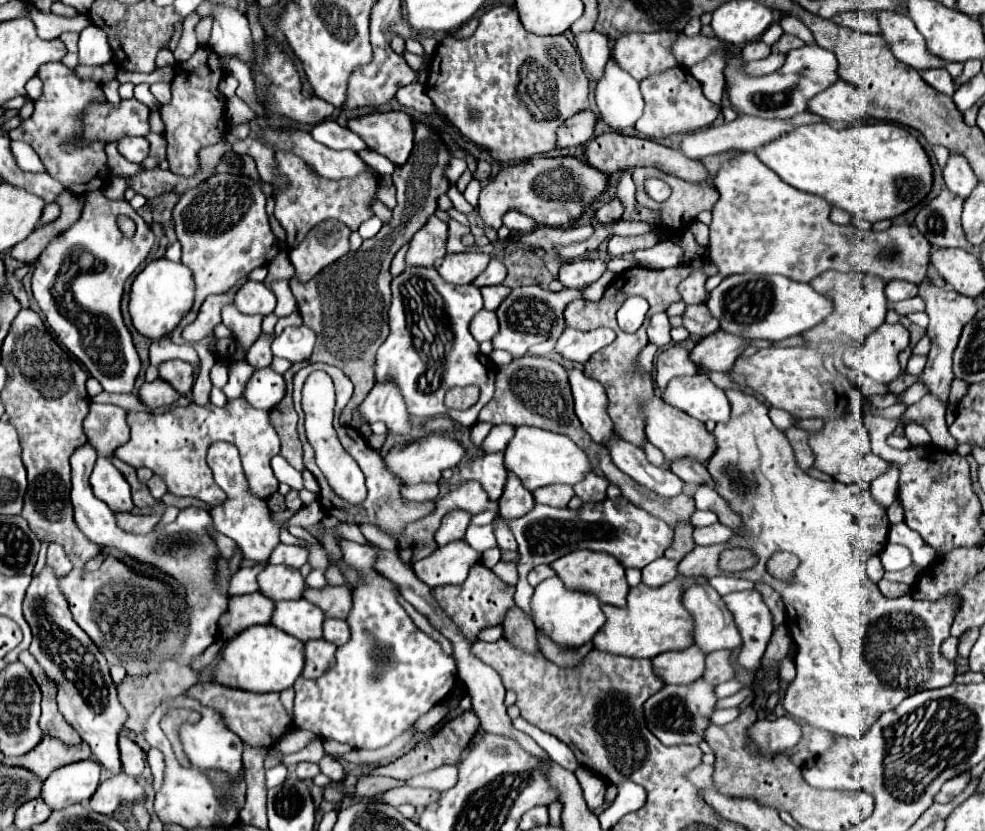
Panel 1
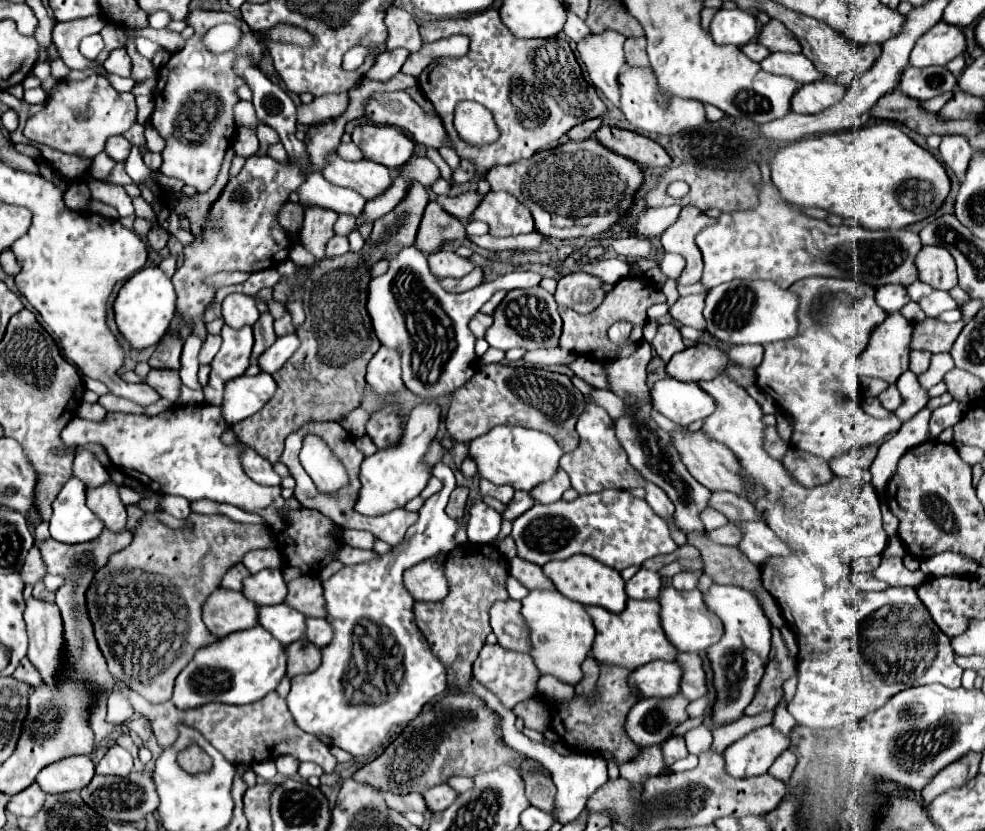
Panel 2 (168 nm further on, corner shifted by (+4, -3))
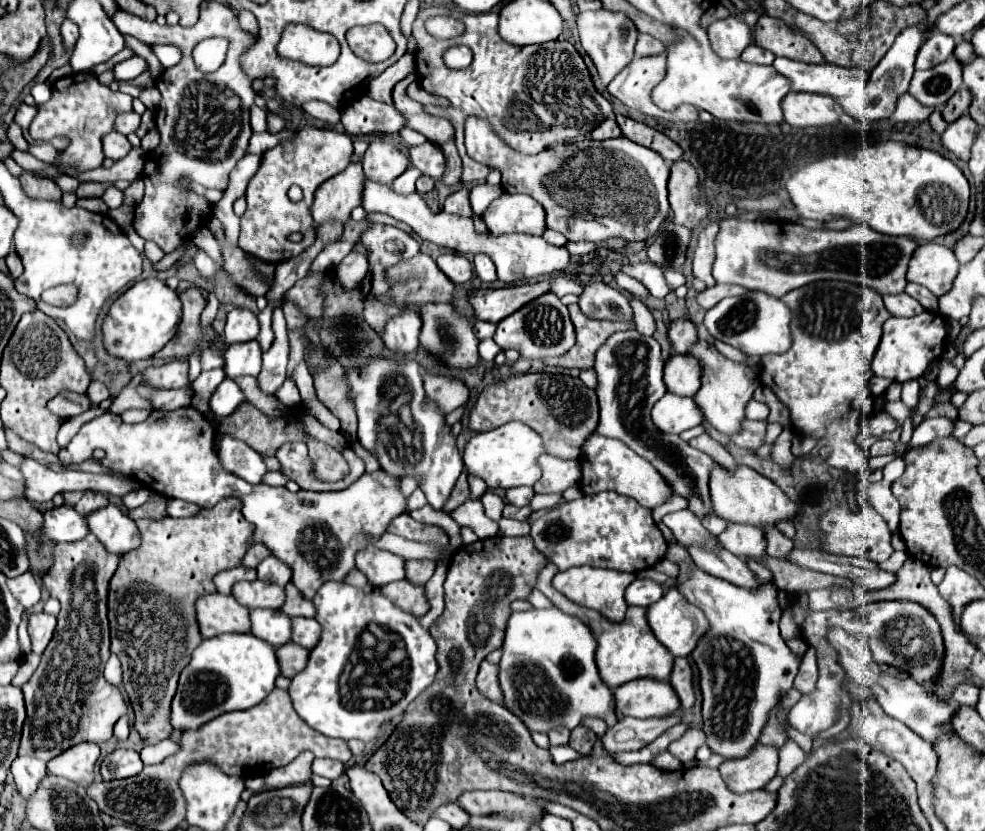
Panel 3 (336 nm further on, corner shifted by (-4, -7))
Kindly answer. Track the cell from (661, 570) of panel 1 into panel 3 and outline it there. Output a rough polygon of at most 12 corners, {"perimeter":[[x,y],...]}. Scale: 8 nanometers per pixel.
{"perimeter":[[635,580],[625,590],[629,606],[651,606],[663,596],[657,582]]}

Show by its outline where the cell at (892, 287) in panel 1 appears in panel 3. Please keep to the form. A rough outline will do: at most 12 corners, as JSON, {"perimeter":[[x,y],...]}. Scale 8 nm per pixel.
{"perimeter":[[905,292],[883,296],[893,316],[915,316],[923,306]]}

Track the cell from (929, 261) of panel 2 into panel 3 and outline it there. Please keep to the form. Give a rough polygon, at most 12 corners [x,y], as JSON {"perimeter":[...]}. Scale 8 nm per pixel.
{"perimeter":[[925,242],[909,260],[907,280],[939,298],[959,262],[953,250]]}

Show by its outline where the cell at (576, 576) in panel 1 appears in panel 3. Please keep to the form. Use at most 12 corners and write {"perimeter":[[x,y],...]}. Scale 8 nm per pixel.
{"perimeter":[[577,566],[553,586],[585,608],[621,622],[635,574]]}

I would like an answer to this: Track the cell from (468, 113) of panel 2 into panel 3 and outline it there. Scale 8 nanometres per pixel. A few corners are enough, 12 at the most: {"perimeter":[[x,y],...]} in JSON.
{"perimeter":[[487,120],[467,154],[569,242],[649,240],[669,162],[629,138],[523,156]]}

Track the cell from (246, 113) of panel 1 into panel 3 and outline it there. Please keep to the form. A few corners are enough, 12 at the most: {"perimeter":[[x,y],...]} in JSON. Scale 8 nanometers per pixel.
{"perimeter":[[251,107],[253,132],[265,132],[267,120],[265,110]]}

